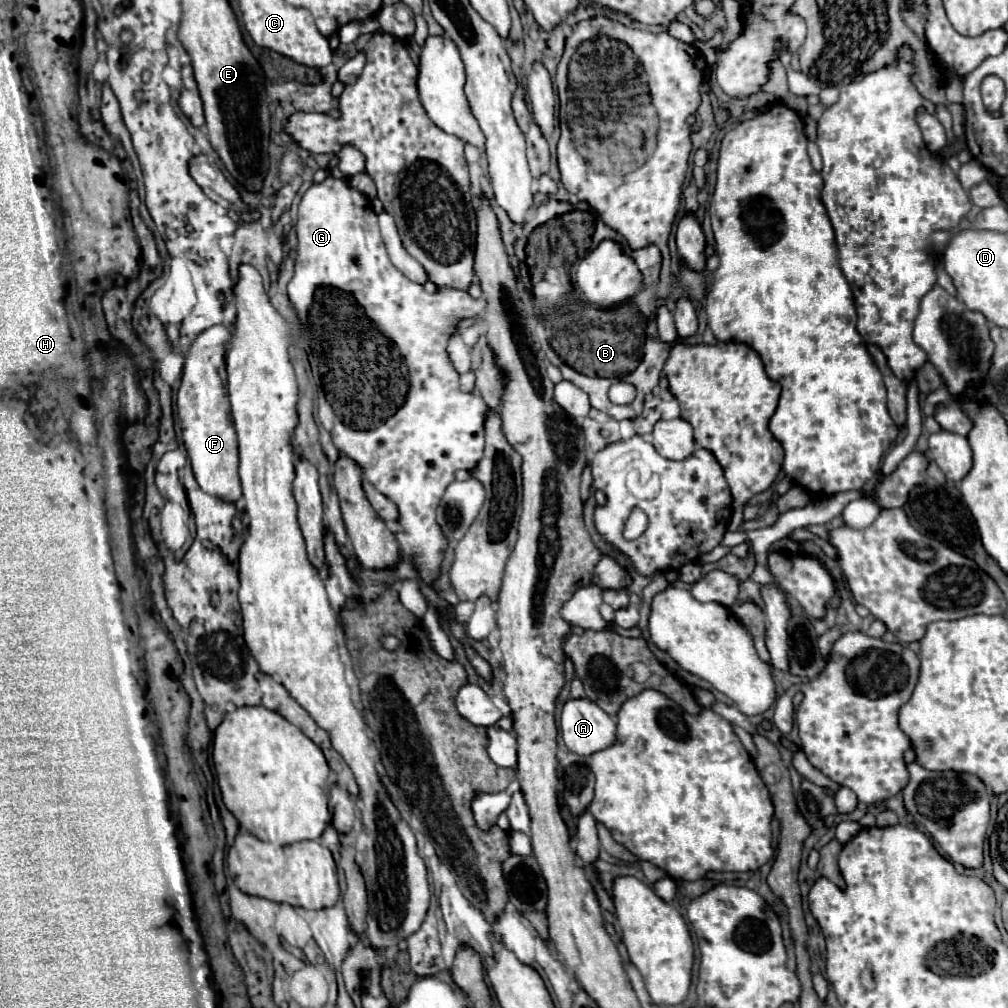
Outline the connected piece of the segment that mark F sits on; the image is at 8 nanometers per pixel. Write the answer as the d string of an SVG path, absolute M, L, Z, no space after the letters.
M213 325L203 331L185 355L185 369L177 393L177 411L183 429L183 441L193 465L199 487L221 501L235 503L241 497L241 483L237 475L237 435L231 421L227 401L227 345L231 333L225 325Z

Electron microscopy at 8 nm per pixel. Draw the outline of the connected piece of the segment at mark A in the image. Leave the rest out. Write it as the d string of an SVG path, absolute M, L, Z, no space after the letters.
M569 699L561 713L561 737L569 751L589 757L615 743L617 725L611 715L587 699Z

